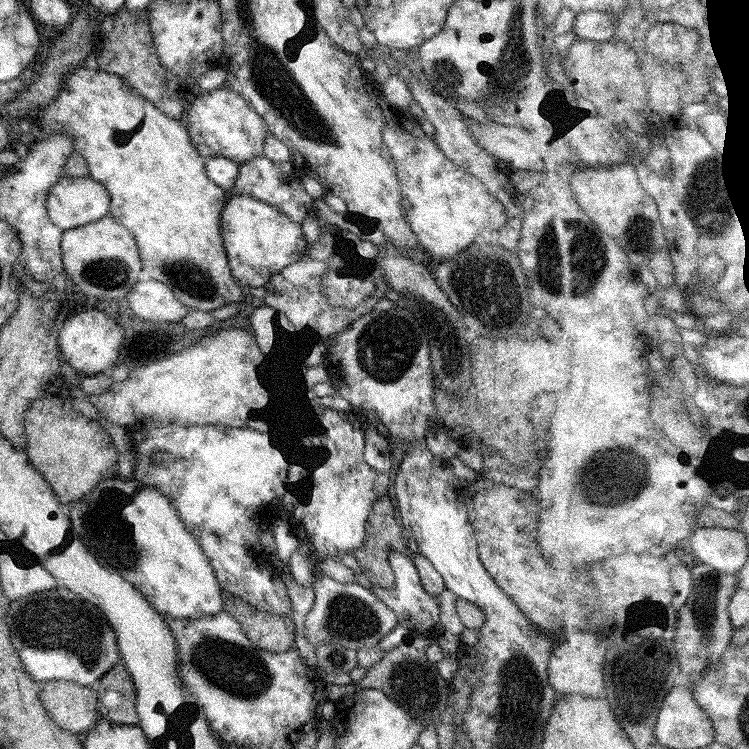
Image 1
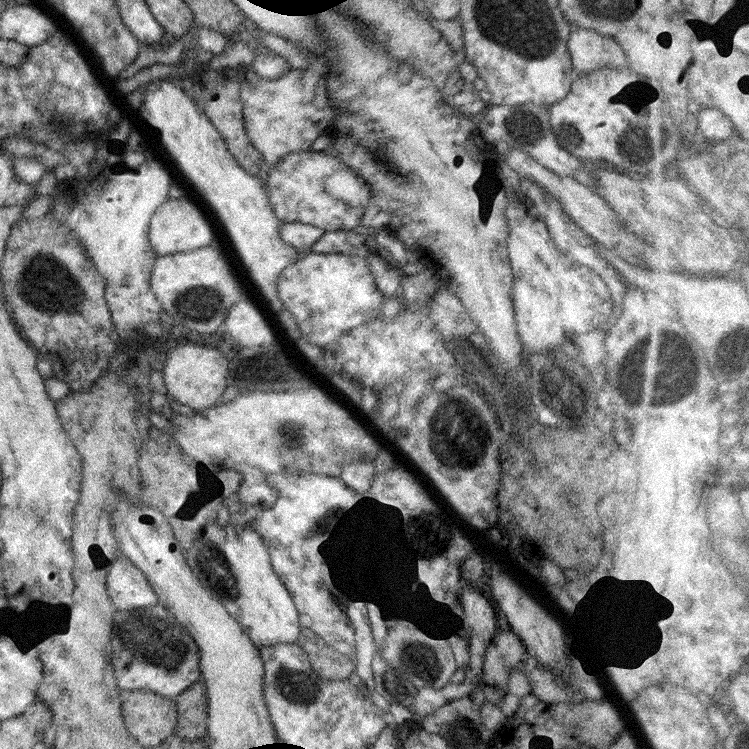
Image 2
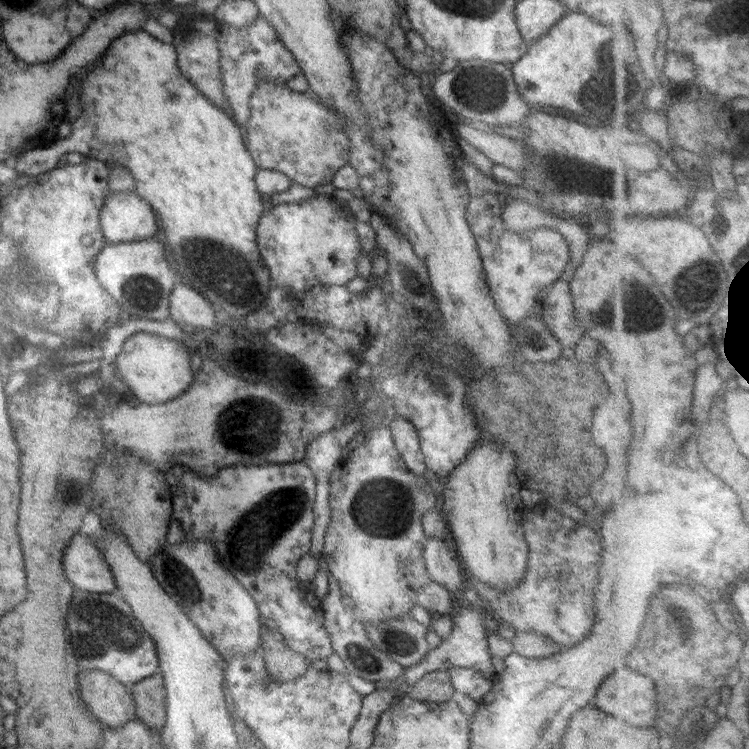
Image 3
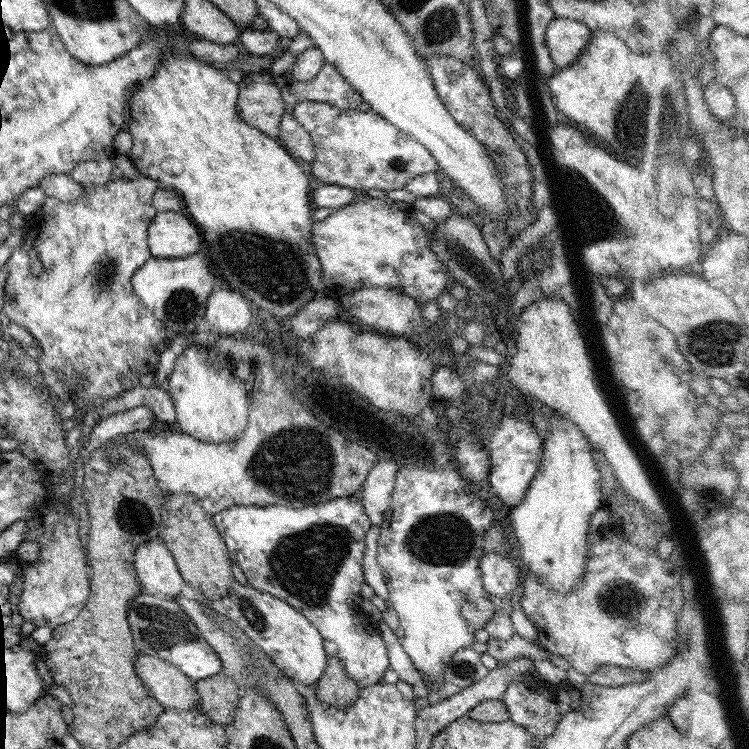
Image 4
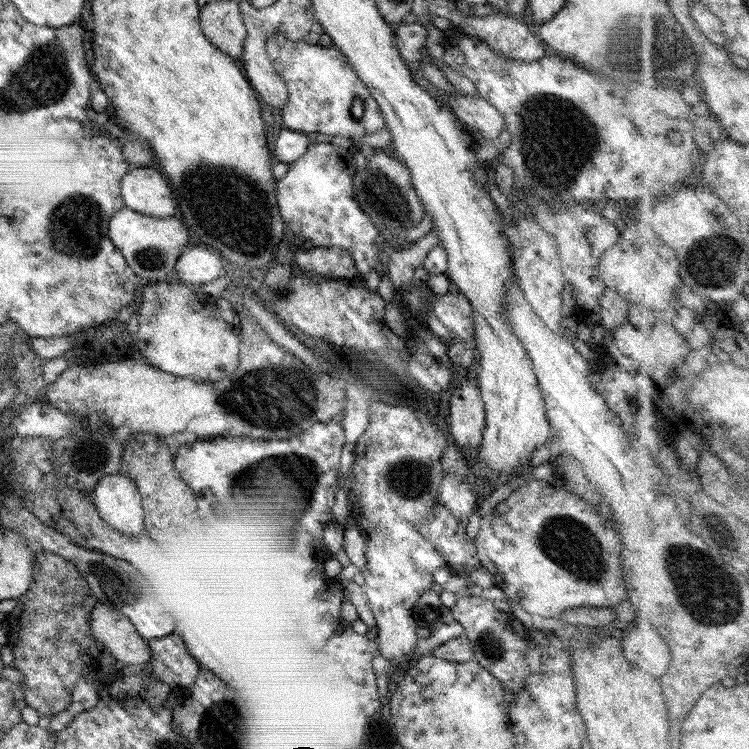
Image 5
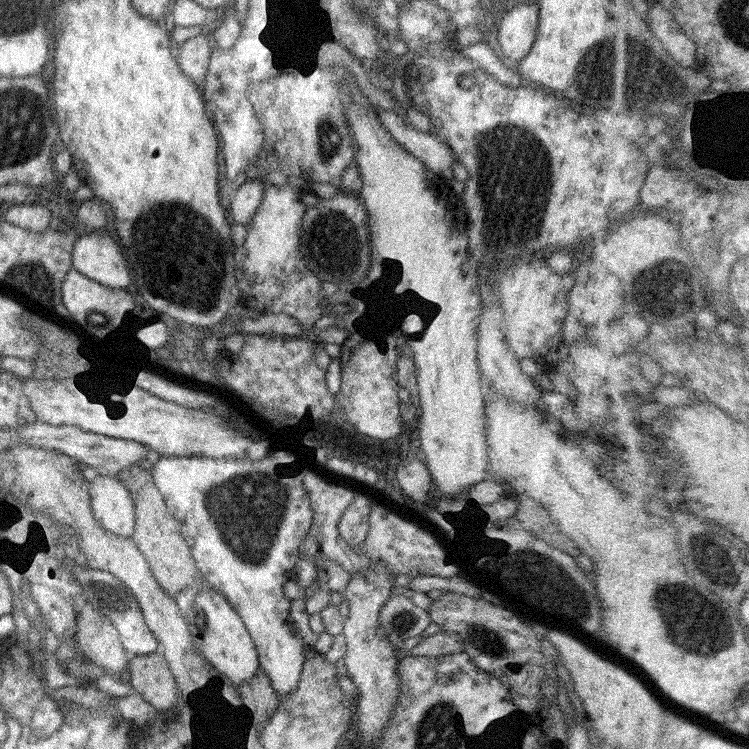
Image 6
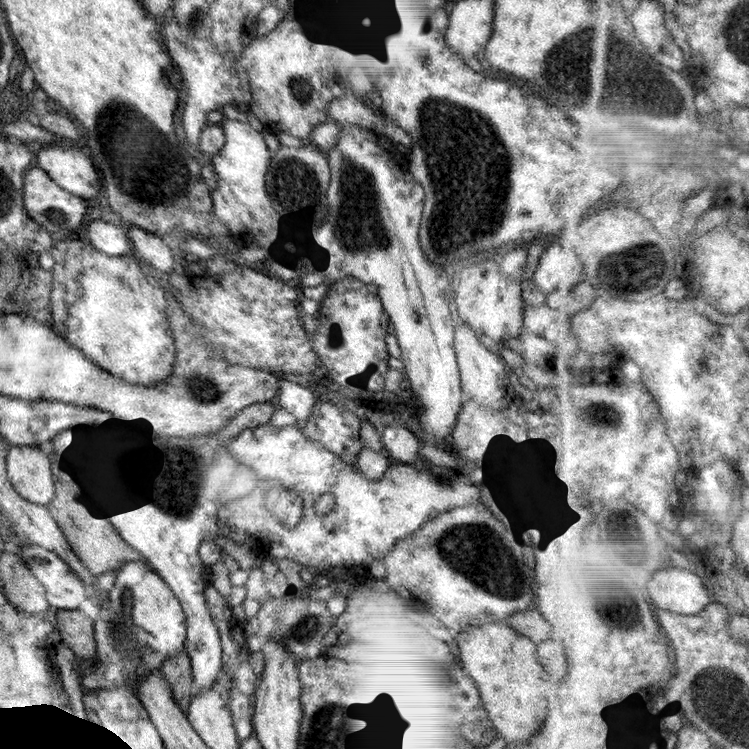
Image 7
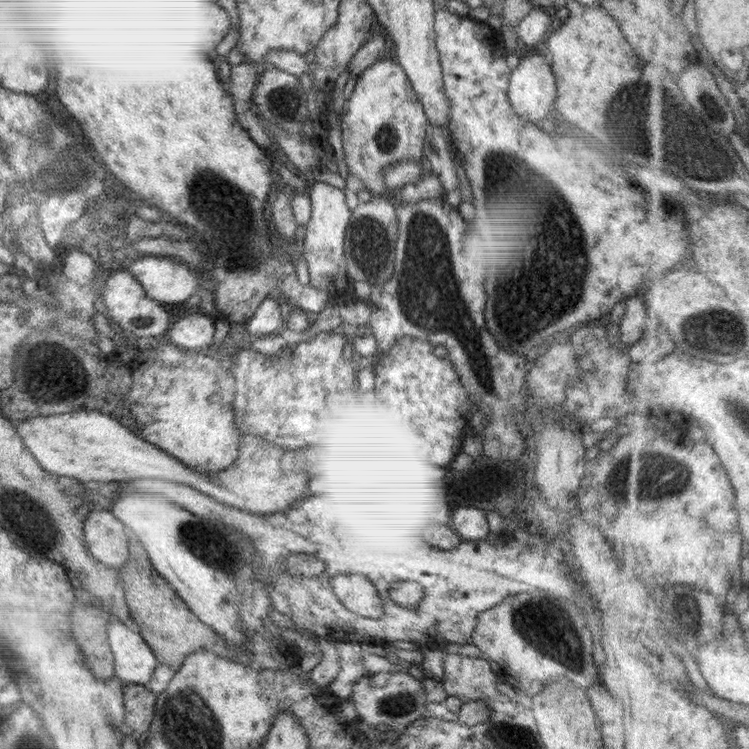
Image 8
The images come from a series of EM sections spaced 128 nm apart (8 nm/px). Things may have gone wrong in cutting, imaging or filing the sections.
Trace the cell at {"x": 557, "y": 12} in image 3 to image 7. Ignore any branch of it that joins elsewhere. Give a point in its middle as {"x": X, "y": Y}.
{"x": 470, "y": 25}

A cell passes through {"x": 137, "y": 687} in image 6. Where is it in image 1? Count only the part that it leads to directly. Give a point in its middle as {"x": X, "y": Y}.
{"x": 116, "y": 700}

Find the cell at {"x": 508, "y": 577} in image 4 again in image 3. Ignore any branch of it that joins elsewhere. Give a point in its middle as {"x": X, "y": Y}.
{"x": 445, "y": 567}

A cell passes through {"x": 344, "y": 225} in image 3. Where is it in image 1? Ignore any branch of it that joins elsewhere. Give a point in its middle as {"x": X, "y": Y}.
{"x": 259, "y": 240}

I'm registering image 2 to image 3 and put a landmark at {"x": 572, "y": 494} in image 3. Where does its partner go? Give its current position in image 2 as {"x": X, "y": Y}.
{"x": 571, "y": 570}

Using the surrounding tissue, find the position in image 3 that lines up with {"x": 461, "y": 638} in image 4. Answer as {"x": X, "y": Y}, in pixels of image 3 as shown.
{"x": 402, "y": 613}

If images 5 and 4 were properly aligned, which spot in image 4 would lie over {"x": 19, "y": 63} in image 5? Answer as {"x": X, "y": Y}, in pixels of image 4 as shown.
{"x": 52, "y": 98}

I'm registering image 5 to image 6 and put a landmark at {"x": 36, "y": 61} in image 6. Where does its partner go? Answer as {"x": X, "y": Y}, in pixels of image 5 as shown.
{"x": 62, "y": 12}

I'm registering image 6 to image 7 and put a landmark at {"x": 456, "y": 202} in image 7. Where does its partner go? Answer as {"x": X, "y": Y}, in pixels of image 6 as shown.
{"x": 497, "y": 224}

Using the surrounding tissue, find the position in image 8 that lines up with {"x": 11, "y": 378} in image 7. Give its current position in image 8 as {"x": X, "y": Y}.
{"x": 84, "y": 460}

